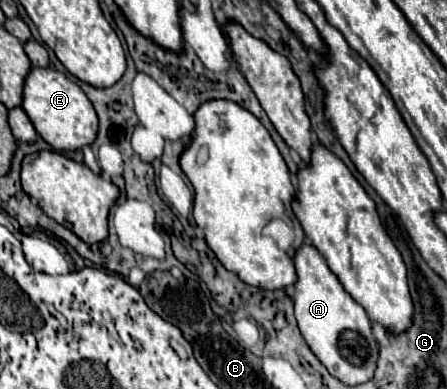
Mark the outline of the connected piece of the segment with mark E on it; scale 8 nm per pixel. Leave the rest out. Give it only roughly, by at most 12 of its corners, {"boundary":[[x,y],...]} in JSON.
{"boundary":[[52,67],[30,71],[22,109],[56,151],[98,135],[84,91]]}

